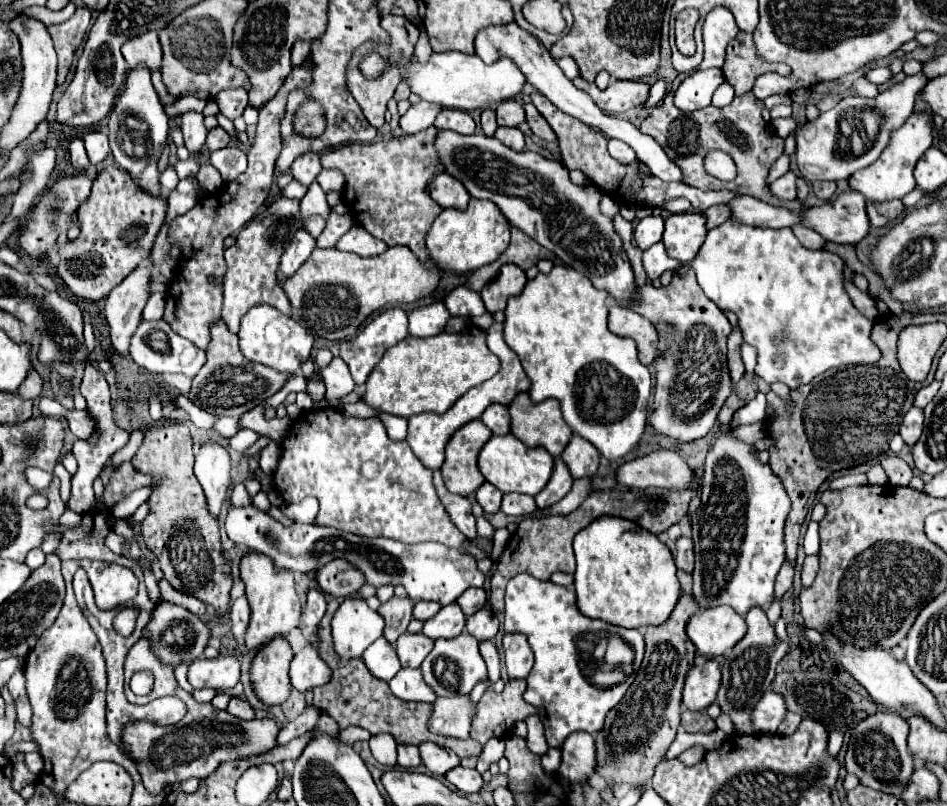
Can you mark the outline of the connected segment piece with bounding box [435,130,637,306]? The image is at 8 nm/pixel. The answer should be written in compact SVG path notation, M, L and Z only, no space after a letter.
M439 130L435 148L445 172L461 180L473 198L495 202L513 226L555 252L569 268L583 272L595 288L607 290L621 306L629 304L637 286L635 274L611 218L599 210L603 192L595 184L577 186L569 180L569 170L561 162L547 160L537 152L515 152L485 134L461 136Z

